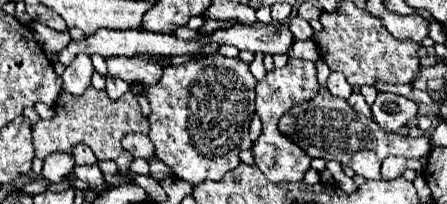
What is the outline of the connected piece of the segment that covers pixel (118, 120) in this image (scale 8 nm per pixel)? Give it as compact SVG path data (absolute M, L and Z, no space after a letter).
M90 85L82 95L60 91L60 97L54 103L54 117L48 121L38 121L32 127L32 143L36 157L40 159L54 151L72 153L78 143L84 143L94 151L98 159L112 159L118 165L118 173L128 173L134 157L128 155L128 151L122 147L122 137L128 133L148 133L148 129L148 119L142 115L132 91L124 93L118 101L112 101L104 89L100 91Z

